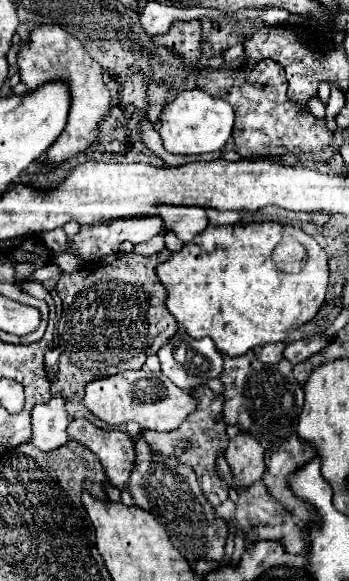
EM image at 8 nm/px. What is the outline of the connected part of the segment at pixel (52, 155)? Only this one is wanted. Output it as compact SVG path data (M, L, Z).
M36 25L30 33L30 39L18 53L18 73L20 79L28 85L28 89L36 89L42 83L58 77L66 79L70 85L70 95L72 95L70 119L60 139L56 139L56 143L48 149L46 161L50 167L74 157L76 153L84 151L88 145L92 145L98 139L96 125L98 121L104 119L108 111L110 93L102 83L102 67L88 55L88 51L82 47L82 43L76 37L72 37L60 25Z

